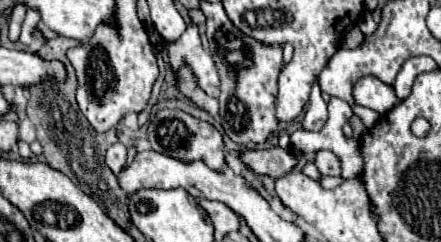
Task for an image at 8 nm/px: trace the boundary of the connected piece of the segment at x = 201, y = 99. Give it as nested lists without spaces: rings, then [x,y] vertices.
[[[188,65],[180,67],[180,71],[178,71],[178,89],[180,89],[180,93],[182,93],[188,101],[196,103],[200,109],[208,111],[212,117],[218,115],[218,99],[208,97],[208,95],[196,85],[194,75],[190,73],[190,67],[188,67]]]

